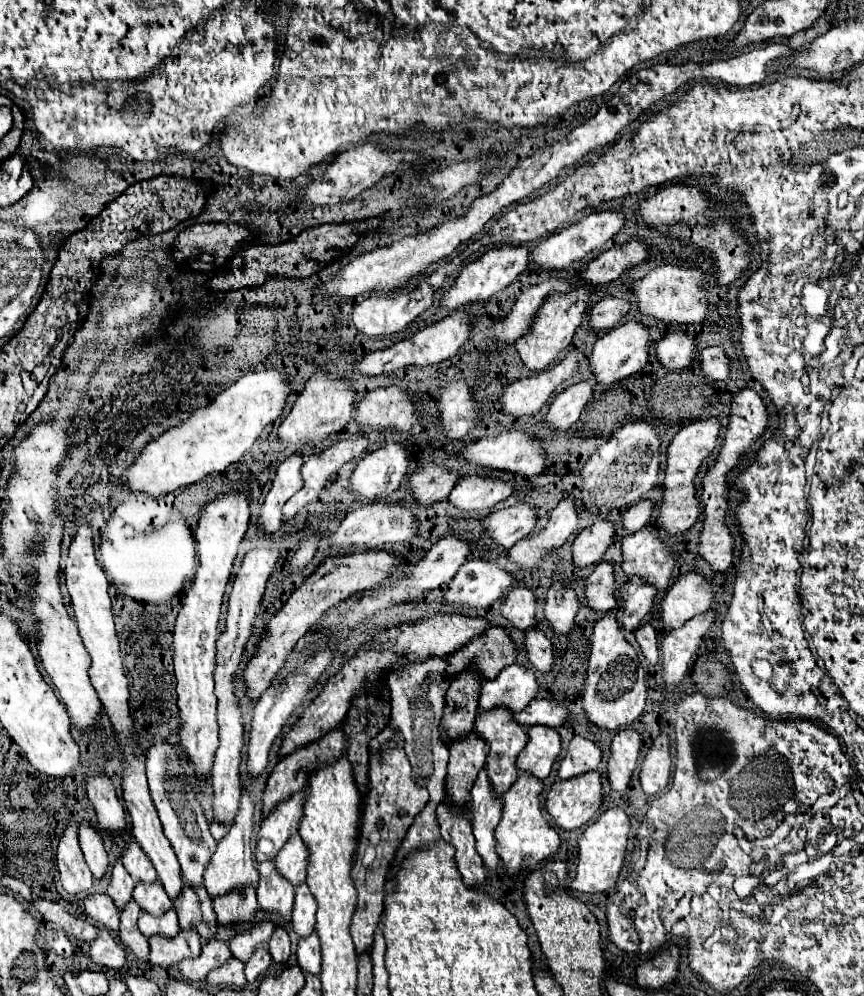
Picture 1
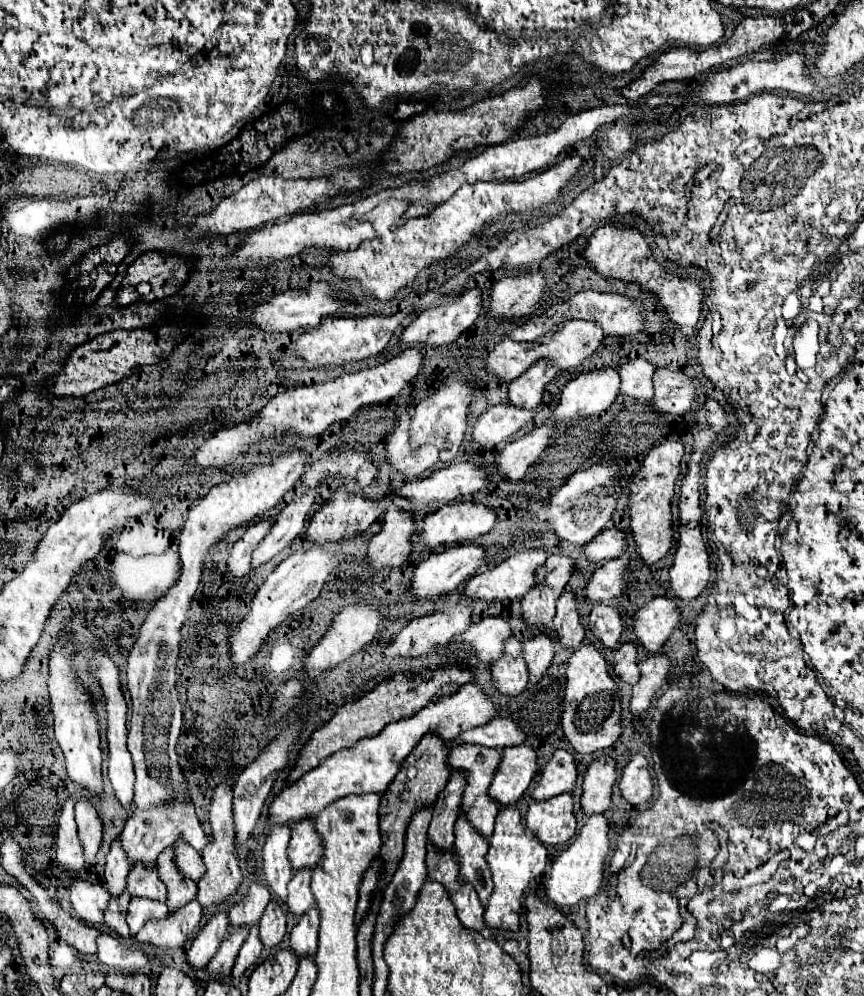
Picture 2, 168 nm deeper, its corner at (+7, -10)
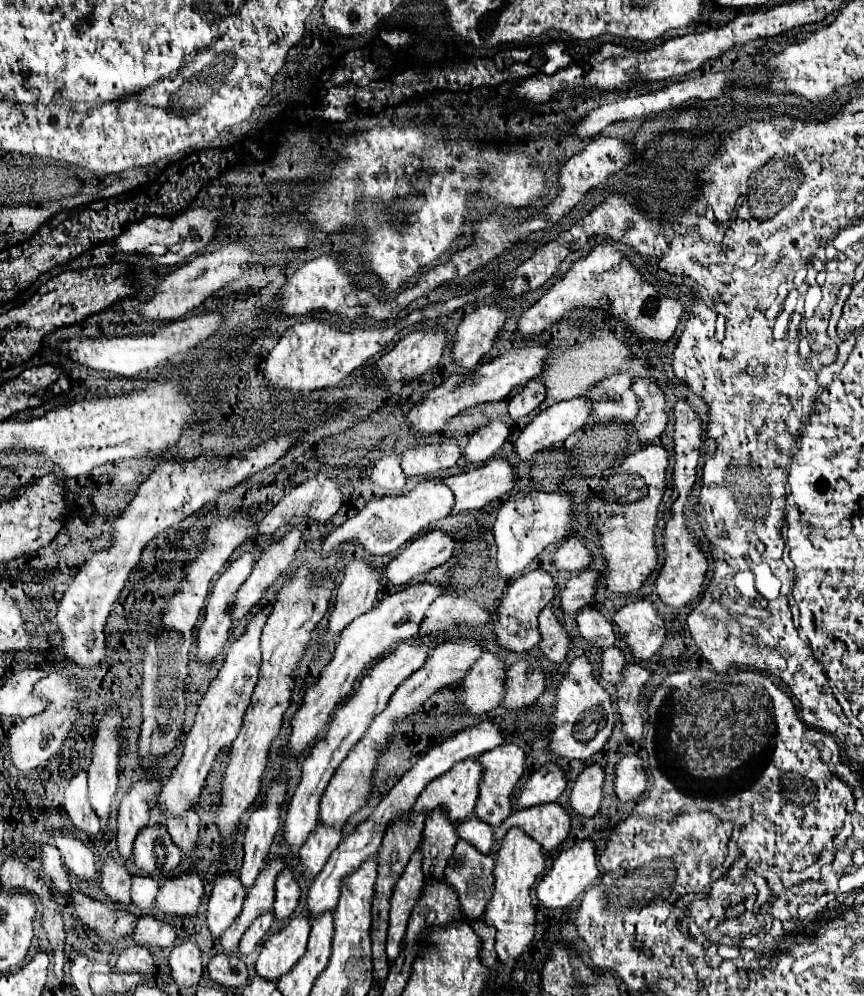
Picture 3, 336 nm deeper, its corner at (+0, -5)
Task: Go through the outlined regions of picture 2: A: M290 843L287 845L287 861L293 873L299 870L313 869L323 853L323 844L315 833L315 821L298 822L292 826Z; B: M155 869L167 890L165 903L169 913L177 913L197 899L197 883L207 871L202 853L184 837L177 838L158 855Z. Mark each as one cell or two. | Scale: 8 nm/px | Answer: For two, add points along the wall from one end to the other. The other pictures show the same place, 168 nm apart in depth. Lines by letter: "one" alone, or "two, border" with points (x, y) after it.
A: one
B: two, border (171, 846), (172, 860), (175, 868), (184, 877), (196, 883)

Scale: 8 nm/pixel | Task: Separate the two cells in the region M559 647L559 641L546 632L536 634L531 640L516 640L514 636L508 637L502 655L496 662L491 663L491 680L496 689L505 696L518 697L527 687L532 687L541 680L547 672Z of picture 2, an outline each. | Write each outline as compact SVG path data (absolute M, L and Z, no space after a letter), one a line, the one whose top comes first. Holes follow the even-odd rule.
M546 632L536 634L524 642L525 660L529 668L530 679L527 687L532 687L547 672L559 647L559 641Z
M508 637L502 655L491 663L491 680L505 696L518 697L529 684L530 672L525 660L524 642Z

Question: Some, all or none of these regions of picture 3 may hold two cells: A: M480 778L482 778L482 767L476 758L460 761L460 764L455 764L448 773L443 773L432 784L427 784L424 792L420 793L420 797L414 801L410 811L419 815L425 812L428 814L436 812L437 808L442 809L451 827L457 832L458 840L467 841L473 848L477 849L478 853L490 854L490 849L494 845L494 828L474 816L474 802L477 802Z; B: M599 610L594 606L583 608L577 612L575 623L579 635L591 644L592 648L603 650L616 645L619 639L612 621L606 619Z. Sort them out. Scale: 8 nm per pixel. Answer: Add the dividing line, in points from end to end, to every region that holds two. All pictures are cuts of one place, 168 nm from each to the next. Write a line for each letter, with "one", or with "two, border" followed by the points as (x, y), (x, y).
A: one
B: one

